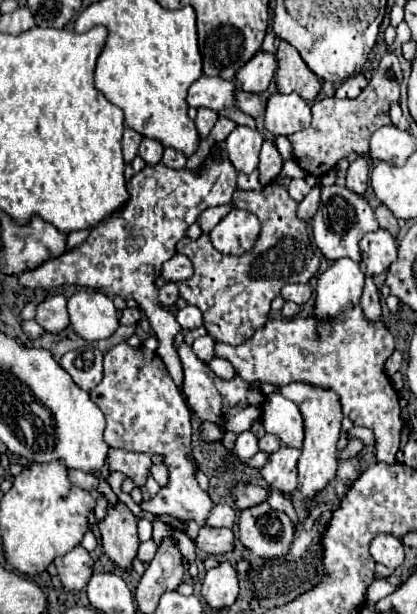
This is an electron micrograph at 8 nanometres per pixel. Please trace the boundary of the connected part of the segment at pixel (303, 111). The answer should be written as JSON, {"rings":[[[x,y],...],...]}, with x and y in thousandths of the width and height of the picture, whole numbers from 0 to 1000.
{"rings":[[[657,153],[638,169],[633,205],[657,221],[695,221],[743,205],[743,169],[715,153]]]}

